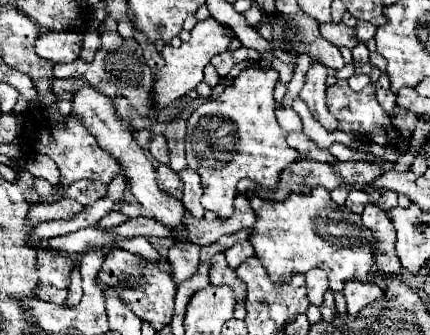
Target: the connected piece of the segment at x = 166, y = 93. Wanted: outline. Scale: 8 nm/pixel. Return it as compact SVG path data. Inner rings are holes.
M206 19L206 21L196 23L196 27L190 33L190 39L186 43L182 43L180 47L164 47L164 51L160 51L160 55L166 61L166 65L156 73L154 87L152 87L152 107L154 107L154 113L158 115L174 99L180 99L180 97L188 95L190 91L194 91L196 85L204 79L204 67L210 63L210 59L216 53L226 51L230 41L232 39L226 33L226 27L222 23L218 23L216 19Z

